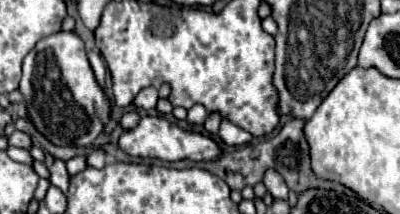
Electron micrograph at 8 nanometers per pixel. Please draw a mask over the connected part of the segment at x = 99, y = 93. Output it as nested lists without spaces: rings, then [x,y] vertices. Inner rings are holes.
[[[57,32],[37,42],[37,46],[23,60],[19,90],[27,104],[29,120],[55,146],[93,144],[111,116],[111,102],[93,76],[83,40],[73,32]],[[49,56],[55,66],[49,66]]]

